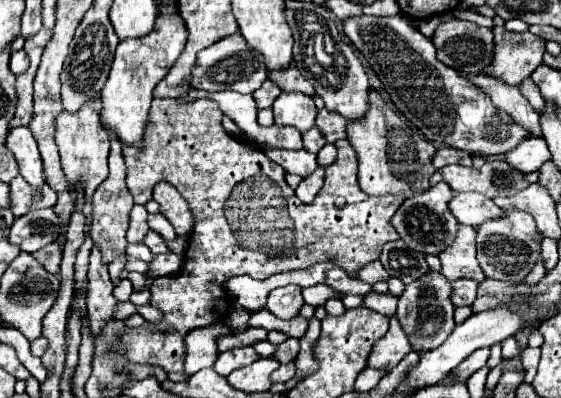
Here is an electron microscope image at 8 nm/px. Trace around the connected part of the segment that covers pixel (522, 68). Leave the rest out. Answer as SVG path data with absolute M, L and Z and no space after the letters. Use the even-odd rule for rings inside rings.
M495 26L495 60L485 74L499 78L511 86L529 78L541 64L545 40L531 32L509 32L505 26Z

